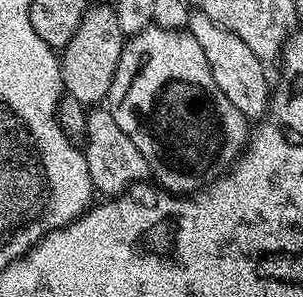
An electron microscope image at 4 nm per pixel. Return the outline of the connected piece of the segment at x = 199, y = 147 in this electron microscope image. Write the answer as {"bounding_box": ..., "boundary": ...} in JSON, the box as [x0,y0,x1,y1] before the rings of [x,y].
{"bounding_box":[112,26,251,194],"boundary":[[[150,26],[132,37],[124,45],[121,64],[113,79],[114,89],[120,90],[124,84],[129,85],[121,101],[112,105],[113,117],[119,130],[135,142],[139,154],[149,163],[150,173],[161,179],[165,187],[162,189],[173,194],[192,194],[218,179],[240,157],[251,135],[250,121],[225,97],[223,90],[219,90],[203,49],[188,30]]]}

